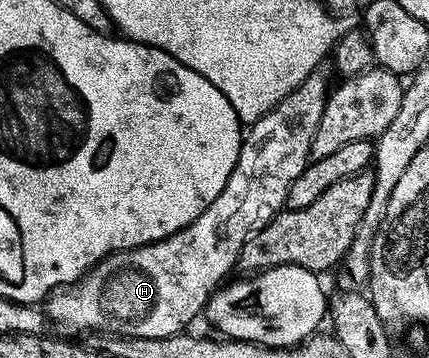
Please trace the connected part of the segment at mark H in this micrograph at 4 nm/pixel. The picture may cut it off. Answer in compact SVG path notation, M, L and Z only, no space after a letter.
M317 70L311 72L299 86L290 94L286 94L286 98L282 98L282 102L278 102L278 106L274 106L274 110L270 110L270 114L266 114L262 118L258 118L243 133L240 142L240 153L238 154L238 162L234 166L234 170L230 174L230 178L226 182L226 186L222 190L222 194L218 194L218 198L214 198L214 202L210 202L210 206L206 206L206 210L202 214L198 214L198 218L194 218L194 222L190 222L182 230L178 230L172 236L167 236L164 240L159 240L153 244L146 246L138 246L137 248L127 248L125 252L112 252L104 260L99 260L93 268L81 278L75 280L73 284L66 288L61 288L52 293L46 301L46 311L48 319L53 325L61 324L64 328L73 328L76 332L84 332L83 334L107 334L109 336L133 336L134 338L166 338L167 336L178 336L185 331L184 328L192 319L199 317L204 311L208 300L212 296L215 289L218 289L233 275L232 267L235 269L240 262L242 254L242 246L246 246L246 242L254 234L258 234L258 230L262 230L262 226L266 226L280 211L284 208L286 202L286 194L290 190L290 186L294 182L294 178L298 178L298 174L302 174L302 170L310 162L312 155L312 143L314 142L314 130L318 130L318 122L322 122L322 110L326 110L326 102L330 95L330 83L323 76L323 71Z

